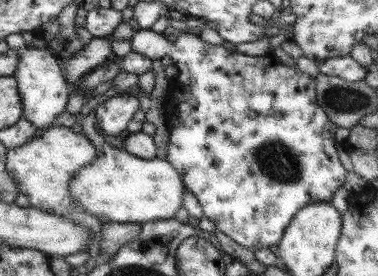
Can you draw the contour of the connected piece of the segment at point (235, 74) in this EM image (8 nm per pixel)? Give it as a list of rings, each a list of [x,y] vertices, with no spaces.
[[[139,29],[132,33],[130,39],[131,51],[135,54],[145,56],[149,60],[163,60],[166,56],[178,71],[178,76],[171,82],[168,101],[164,106],[164,115],[168,123],[169,136],[166,154],[163,159],[168,161],[178,174],[181,174],[181,181],[186,191],[191,192],[198,204],[200,204],[204,218],[208,218],[218,232],[222,232],[234,240],[236,244],[247,247],[248,250],[268,249],[271,244],[277,244],[284,234],[284,230],[289,226],[293,216],[305,207],[308,203],[316,201],[330,202],[332,192],[344,184],[344,168],[338,162],[338,156],[334,152],[334,124],[332,124],[326,113],[317,104],[316,80],[302,74],[296,70],[296,66],[288,68],[282,66],[274,55],[268,53],[264,56],[244,56],[237,51],[228,53],[220,46],[211,46],[200,40],[196,31],[189,34],[179,34],[174,42],[168,42],[161,34],[151,30]]]

